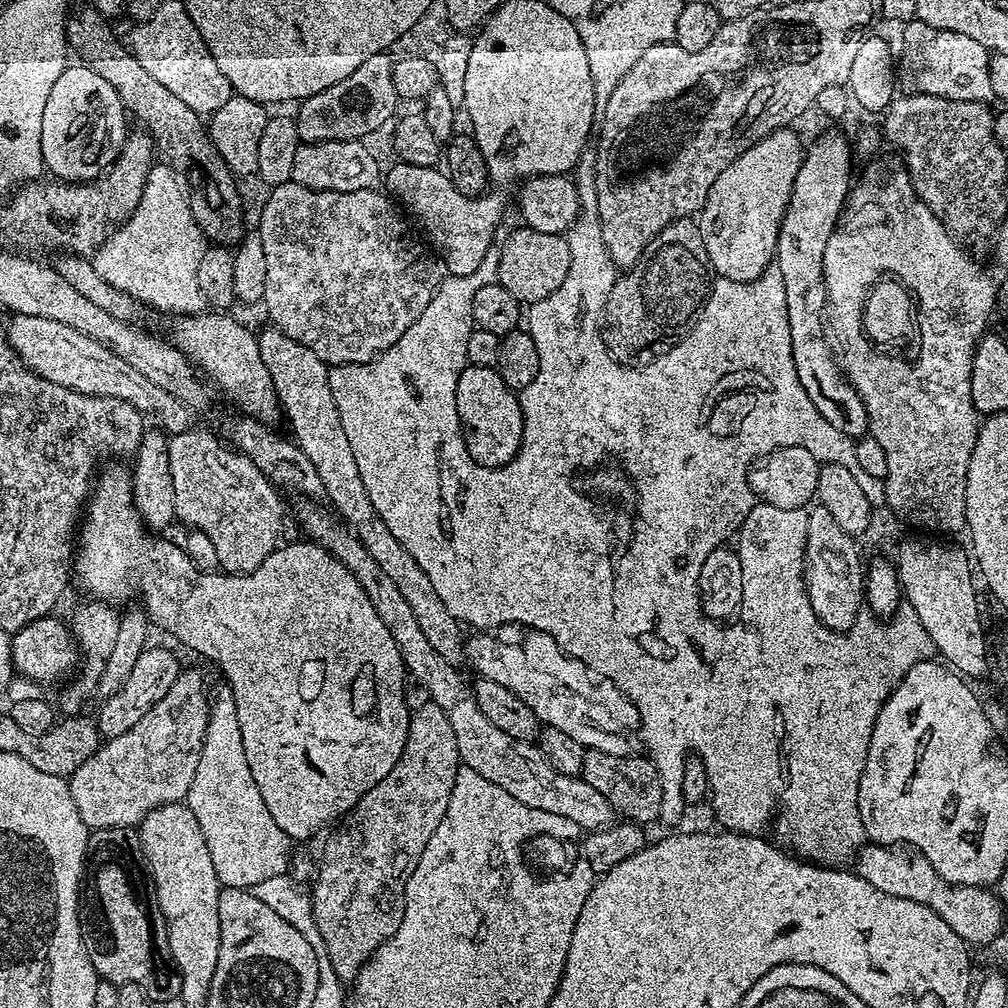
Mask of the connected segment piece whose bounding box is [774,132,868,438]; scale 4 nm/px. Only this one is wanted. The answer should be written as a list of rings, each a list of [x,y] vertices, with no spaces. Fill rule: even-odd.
[[[824,132],[812,145],[807,145],[778,232],[774,267],[782,270],[782,282],[786,286],[786,318],[790,318],[790,350],[794,353],[798,382],[802,382],[802,390],[810,394],[810,402],[818,406],[830,426],[859,438],[868,435],[868,411],[852,383],[844,377],[826,327],[828,291],[822,270],[826,242],[830,242],[830,234],[834,234],[854,183],[852,164],[854,157],[849,137],[840,132]]]

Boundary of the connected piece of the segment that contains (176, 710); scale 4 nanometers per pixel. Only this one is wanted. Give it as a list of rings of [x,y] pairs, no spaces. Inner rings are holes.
[[[181,671],[180,676],[166,690],[162,702],[158,702],[142,718],[126,730],[126,734],[111,737],[101,743],[96,753],[74,770],[68,780],[68,789],[74,798],[74,806],[78,806],[78,814],[82,814],[82,822],[90,830],[97,828],[132,828],[146,818],[148,812],[160,808],[164,804],[175,804],[187,797],[190,786],[194,782],[194,774],[198,770],[198,758],[202,754],[206,726],[210,711],[210,699],[204,689],[204,680],[196,672]]]

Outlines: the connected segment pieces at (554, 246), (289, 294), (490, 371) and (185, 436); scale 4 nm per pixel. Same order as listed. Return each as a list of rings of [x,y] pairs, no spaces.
[[[527,226],[519,227],[507,236],[504,244],[501,243],[497,283],[509,290],[521,304],[531,306],[560,288],[569,273],[572,251],[565,235],[545,234]]]
[[[289,182],[275,185],[269,192],[272,193],[269,194],[268,201],[260,212],[260,228],[258,228],[258,234],[262,238],[262,254],[266,254],[266,290],[262,308],[268,311],[268,316],[272,319],[269,321],[284,334],[294,338],[294,342],[300,342],[302,346],[314,350],[314,354],[318,354],[318,358],[322,358],[322,362],[326,365],[373,363],[376,357],[386,352],[390,346],[394,346],[394,342],[398,342],[398,338],[406,334],[406,330],[418,319],[422,310],[430,306],[430,298],[434,298],[441,280],[446,275],[443,263],[423,243],[420,245],[412,237],[412,232],[408,229],[409,221],[402,215],[401,209],[383,191],[380,193],[376,188],[354,192],[319,192]]]
[[[469,364],[458,378],[456,395],[460,429],[464,432],[466,450],[474,462],[493,470],[516,459],[524,437],[524,415],[520,396],[502,382],[495,368]]]
[[[177,432],[168,441],[170,478],[174,484],[174,506],[176,520],[189,524],[189,529],[206,534],[218,550],[218,562],[221,569],[229,574],[245,574],[258,570],[262,562],[281,543],[280,528],[286,513],[281,493],[271,484],[241,452],[229,446],[219,435],[212,432]]]

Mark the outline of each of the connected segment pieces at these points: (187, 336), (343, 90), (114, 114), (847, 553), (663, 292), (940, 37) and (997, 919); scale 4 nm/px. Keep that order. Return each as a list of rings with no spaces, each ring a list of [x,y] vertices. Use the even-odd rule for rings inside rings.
[[[218,310],[181,316],[175,321],[177,324],[172,328],[171,339],[195,365],[201,369],[204,367],[217,380],[221,388],[244,407],[241,409],[247,415],[267,417],[267,412],[277,411],[278,401],[270,370],[266,370],[266,362],[262,362],[262,354],[258,350],[257,333],[228,315],[232,314]]]
[[[379,52],[374,54],[374,58],[366,58],[366,62],[362,62],[362,66],[354,70],[354,74],[350,74],[350,78],[342,78],[342,82],[303,101],[297,107],[300,109],[294,112],[301,141],[306,144],[321,144],[339,140],[364,140],[371,132],[378,131],[388,119],[391,121],[397,115],[398,97],[394,82],[394,63],[392,64],[390,57],[388,52]]]
[[[76,62],[62,70],[58,82],[54,82],[50,90],[50,98],[46,98],[46,110],[42,114],[42,158],[44,167],[53,172],[60,182],[92,182],[97,176],[104,175],[120,156],[124,141],[128,139],[130,125],[129,117],[124,110],[122,98],[118,98],[118,90],[110,86],[94,70],[85,68]]]
[[[812,506],[807,509],[808,521],[806,522],[806,554],[804,555],[804,585],[806,586],[806,594],[810,598],[810,606],[814,610],[816,617],[826,625],[830,630],[835,632],[846,632],[849,628],[856,625],[856,621],[861,619],[863,609],[866,604],[866,593],[864,591],[864,581],[866,579],[866,564],[865,561],[860,561],[860,552],[856,549],[857,541],[846,530],[842,530],[842,526],[838,526],[836,519],[830,514],[830,510],[819,506]]]
[[[685,218],[670,222],[648,244],[648,251],[640,257],[634,267],[617,275],[616,285],[610,290],[608,301],[602,313],[602,335],[608,353],[621,362],[632,362],[639,352],[667,336],[676,338],[695,321],[699,311],[708,299],[710,291],[710,265],[706,246],[702,242],[700,225],[695,219]]]
[[[915,18],[907,21],[903,28],[904,49],[898,52],[898,80],[905,93],[941,96],[947,100],[988,102],[993,99],[987,48],[974,42],[974,38],[966,38],[966,34],[938,30]]]
[[[865,843],[854,860],[854,871],[866,878],[870,886],[882,890],[882,894],[910,898],[910,902],[918,902],[934,910],[934,914],[938,914],[938,918],[942,918],[942,922],[946,922],[946,926],[950,926],[950,930],[954,930],[954,934],[958,934],[969,946],[990,943],[1004,928],[1006,908],[995,891],[946,882],[946,878],[930,866],[926,857],[915,850],[890,844]]]

